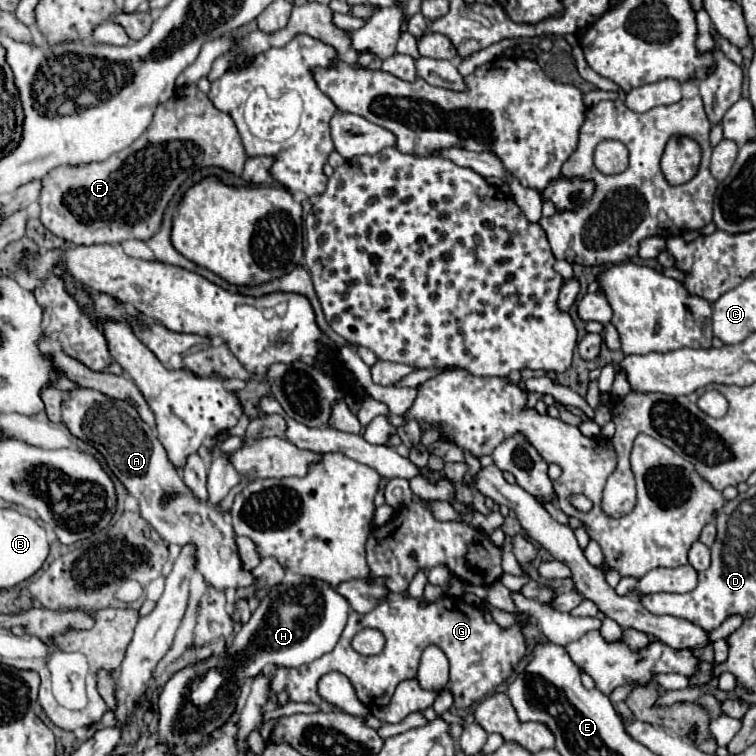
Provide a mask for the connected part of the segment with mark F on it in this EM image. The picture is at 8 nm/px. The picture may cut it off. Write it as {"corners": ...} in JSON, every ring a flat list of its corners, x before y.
{"corners":[[184,86,182,98,174,98,156,108,152,124,148,130,128,148,112,154,104,162,94,162,84,168,58,166,42,178,40,192,40,220,42,224,56,236,74,242,76,246,92,246,92,244,118,244,126,238,148,240,160,230,164,208,168,206,176,188,194,174,196,168,218,166,230,170,234,174,242,174,244,164,248,160,246,150,242,146,240,134,234,126,234,120,216,110,210,98,200,92,196,86]]}

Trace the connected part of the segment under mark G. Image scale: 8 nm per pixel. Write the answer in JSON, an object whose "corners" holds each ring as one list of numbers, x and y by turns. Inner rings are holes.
{"corners":[[390,592,372,612,368,614,358,614,350,612,348,614,348,624,336,644,336,648,330,654,324,654,322,658,316,658,314,662,300,666,300,668,282,668,278,666,274,676,270,678,270,688,278,694,286,690,290,694,290,700,294,702,312,702,312,704,322,704,322,698,318,698,318,678,322,678,328,672,340,672,344,674,356,694,358,700,368,706,370,710,382,708,390,704,390,698,394,696,394,690,398,682,404,682,406,678,414,678,418,664,420,664,420,654,424,652,426,646,438,646,446,654,450,662,450,694,454,696,454,708,468,708,470,704,486,698,498,684,502,684,508,674,512,672,512,666,506,668,506,662,498,660,498,664,492,664,492,674,486,674,486,664,474,650,488,650,488,644,502,644,508,642,504,640,504,628,500,628,494,620,488,622,484,614,470,604,464,604,462,598,452,598,452,596,442,596,434,602,422,602,420,598,412,598,408,594,394,594],[364,628,376,628,384,634,386,646,380,654,376,656,362,656,358,654,350,642,356,632]]}

